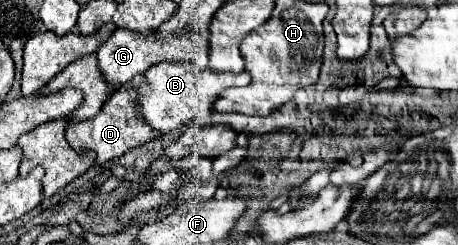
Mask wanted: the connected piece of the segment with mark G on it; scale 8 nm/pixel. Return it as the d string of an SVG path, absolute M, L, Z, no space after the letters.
M116 28L112 36L98 48L98 64L100 72L112 86L122 86L130 82L134 76L144 74L150 66L166 60L190 60L198 66L208 66L210 42L198 34L198 30L190 30L190 34L170 34L170 38L158 38L158 30L152 34L140 34L126 28Z

